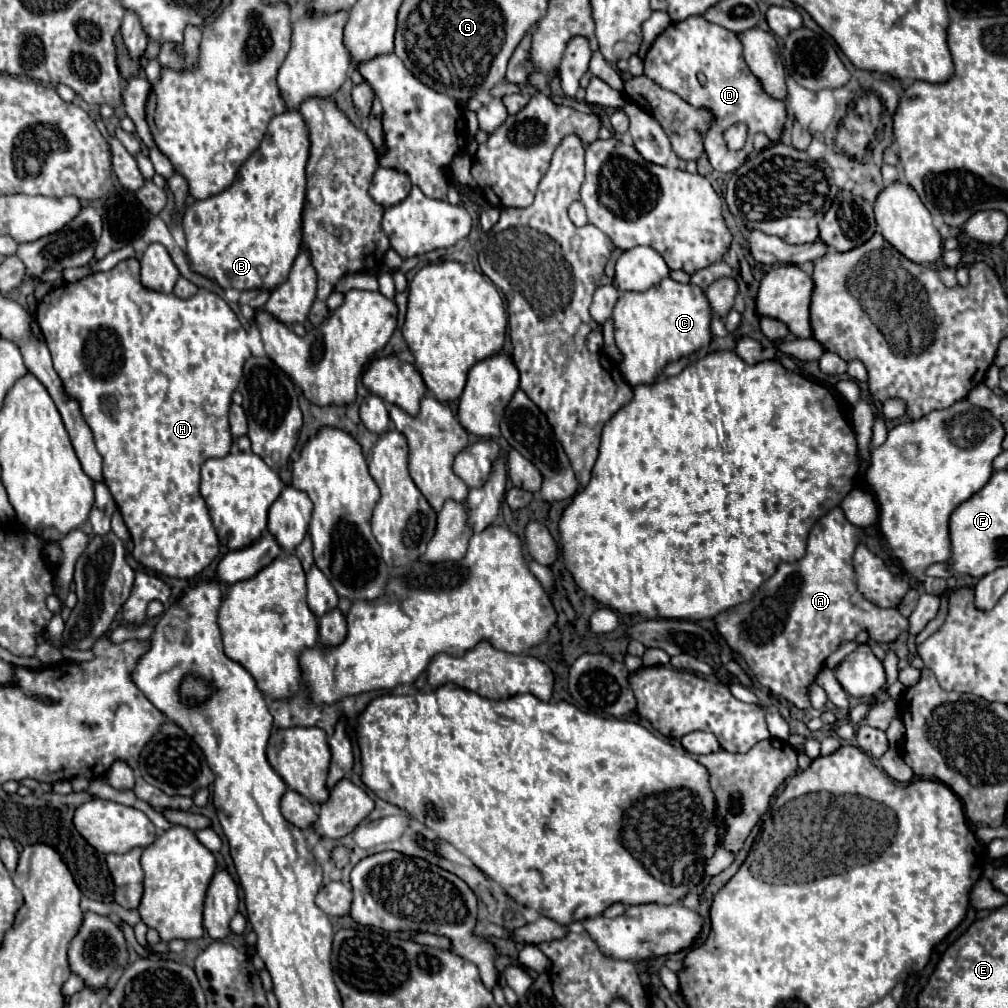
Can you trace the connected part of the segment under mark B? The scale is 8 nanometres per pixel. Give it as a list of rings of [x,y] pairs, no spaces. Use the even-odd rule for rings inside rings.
[[[284,112],[274,116],[268,132],[256,152],[240,168],[234,184],[224,192],[206,200],[196,200],[184,212],[182,226],[186,234],[186,258],[190,270],[216,280],[218,286],[236,290],[268,290],[272,292],[292,268],[296,254],[302,244],[302,208],[306,200],[306,160],[308,160],[308,130],[300,112]]]

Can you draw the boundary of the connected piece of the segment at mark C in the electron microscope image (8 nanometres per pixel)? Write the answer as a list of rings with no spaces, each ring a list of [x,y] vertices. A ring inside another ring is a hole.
[[[664,278],[658,286],[646,290],[646,292],[624,292],[616,306],[614,306],[614,340],[616,346],[622,354],[622,362],[620,362],[620,372],[624,374],[624,380],[636,388],[640,384],[650,386],[652,382],[656,382],[656,378],[662,374],[664,366],[668,362],[676,362],[682,356],[688,356],[696,350],[700,350],[702,346],[706,346],[706,342],[710,342],[712,332],[710,332],[710,304],[704,296],[704,292],[698,286],[692,284],[680,284],[674,282],[672,278]]]

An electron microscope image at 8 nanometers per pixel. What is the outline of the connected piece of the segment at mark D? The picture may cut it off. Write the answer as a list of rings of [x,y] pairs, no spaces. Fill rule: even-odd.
[[[692,16],[682,22],[672,22],[650,46],[644,58],[644,76],[660,84],[662,88],[678,94],[692,106],[708,108],[714,112],[714,124],[710,126],[704,138],[704,150],[714,170],[718,172],[734,172],[746,156],[754,150],[752,140],[754,134],[764,132],[772,142],[778,142],[782,136],[784,120],[786,120],[786,106],[784,102],[772,100],[760,88],[760,82],[750,72],[748,64],[742,58],[742,46],[734,40],[730,30],[716,26],[702,16]],[[702,72],[706,76],[706,86],[698,84],[696,74]],[[744,122],[748,126],[748,140],[746,146],[738,152],[730,152],[722,138],[722,132],[736,124]]]

